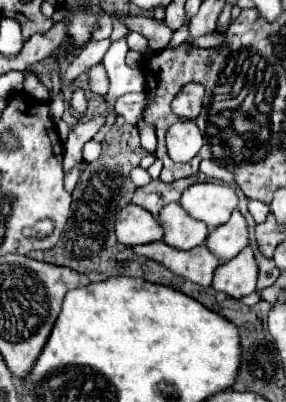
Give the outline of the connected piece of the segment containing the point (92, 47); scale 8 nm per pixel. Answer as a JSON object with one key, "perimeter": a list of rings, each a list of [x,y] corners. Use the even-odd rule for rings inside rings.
{"perimeter":[[[105,38],[105,40],[91,40],[87,42],[87,46],[83,48],[83,52],[71,62],[71,66],[67,68],[67,72],[61,76],[65,84],[69,84],[71,80],[75,80],[81,72],[85,72],[87,68],[99,64],[107,52],[107,48],[111,46],[111,40]]]}

